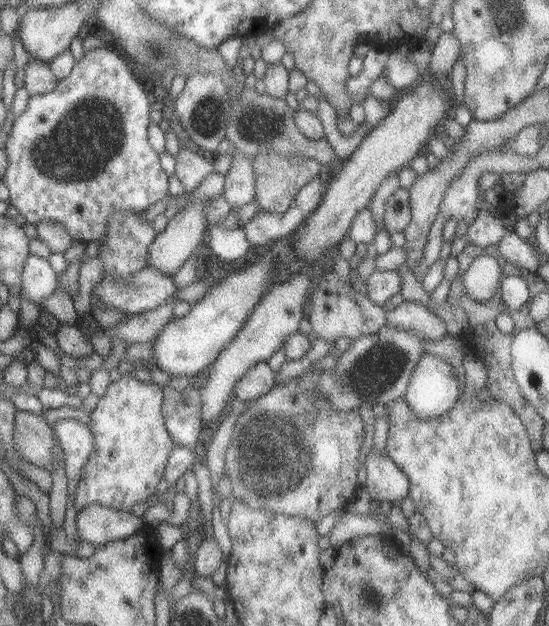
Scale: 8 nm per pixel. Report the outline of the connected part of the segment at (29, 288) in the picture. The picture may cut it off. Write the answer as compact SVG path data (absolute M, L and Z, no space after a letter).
M28 256L21 268L19 294L33 305L40 305L54 292L57 273L40 256Z

